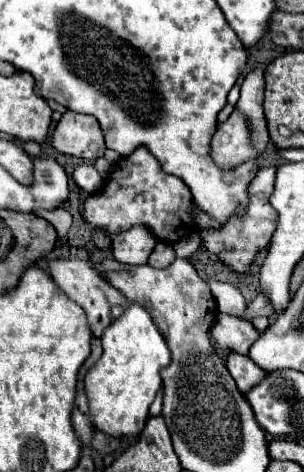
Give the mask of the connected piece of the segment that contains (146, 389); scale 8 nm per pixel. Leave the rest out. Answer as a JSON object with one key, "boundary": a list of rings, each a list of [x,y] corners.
{"boundary":[[[131,301],[101,337],[103,355],[85,375],[93,427],[109,435],[139,435],[149,419],[149,405],[161,389],[161,369],[171,363],[171,351],[157,331],[149,311]]]}

